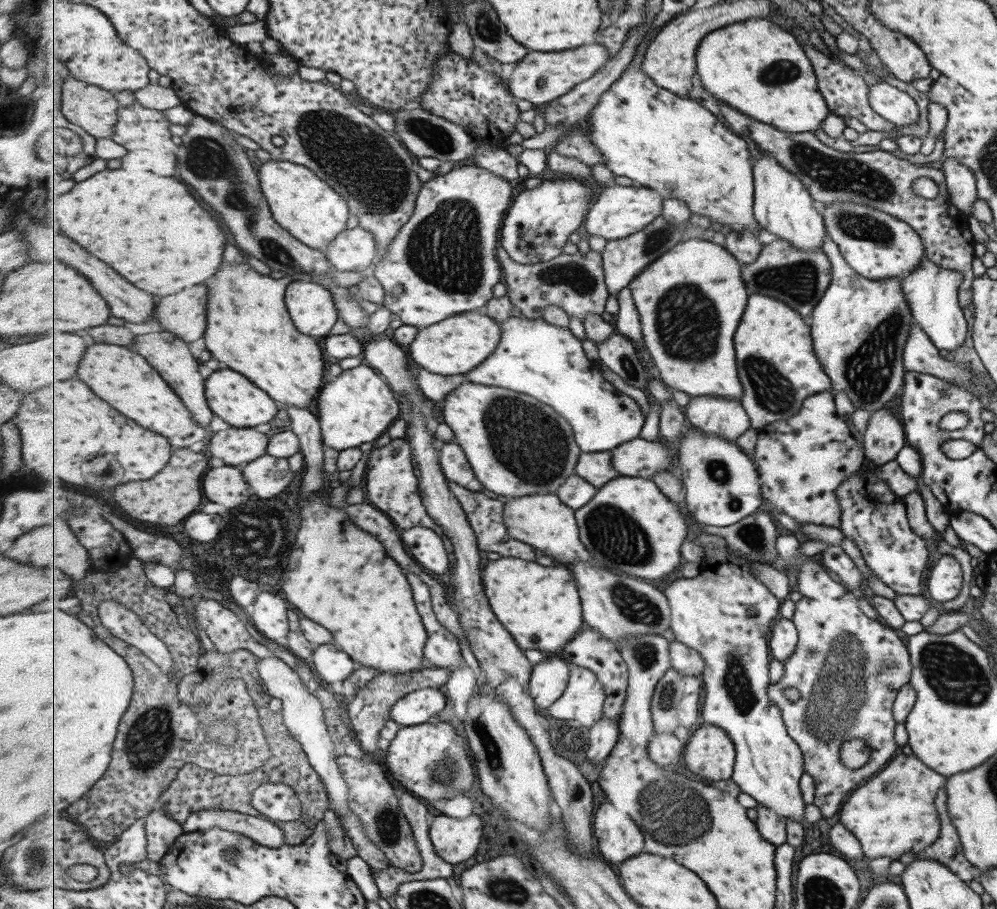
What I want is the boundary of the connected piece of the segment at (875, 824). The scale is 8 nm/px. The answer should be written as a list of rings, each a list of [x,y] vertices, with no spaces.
[[[913,754],[895,756],[866,784],[851,792],[841,806],[838,822],[853,833],[863,856],[870,860],[888,857],[892,861],[908,852],[917,854],[935,844],[939,819],[933,799],[935,791],[944,788],[945,780]]]

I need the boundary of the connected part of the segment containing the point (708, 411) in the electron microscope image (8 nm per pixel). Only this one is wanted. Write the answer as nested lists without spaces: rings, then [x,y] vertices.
[[[719,395],[694,396],[684,409],[688,424],[730,441],[736,441],[752,427],[742,402],[735,399]]]

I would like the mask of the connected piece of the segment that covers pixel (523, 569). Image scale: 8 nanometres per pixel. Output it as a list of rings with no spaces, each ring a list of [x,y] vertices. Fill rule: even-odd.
[[[502,556],[487,561],[482,578],[489,606],[493,606],[497,618],[523,650],[559,654],[567,643],[587,627],[580,592],[569,566],[558,563],[550,567],[542,566],[535,561]]]

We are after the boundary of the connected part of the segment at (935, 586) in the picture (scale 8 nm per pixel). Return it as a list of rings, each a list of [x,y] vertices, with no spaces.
[[[941,555],[925,578],[929,598],[941,603],[953,600],[961,588],[961,572],[957,560],[951,555]]]

